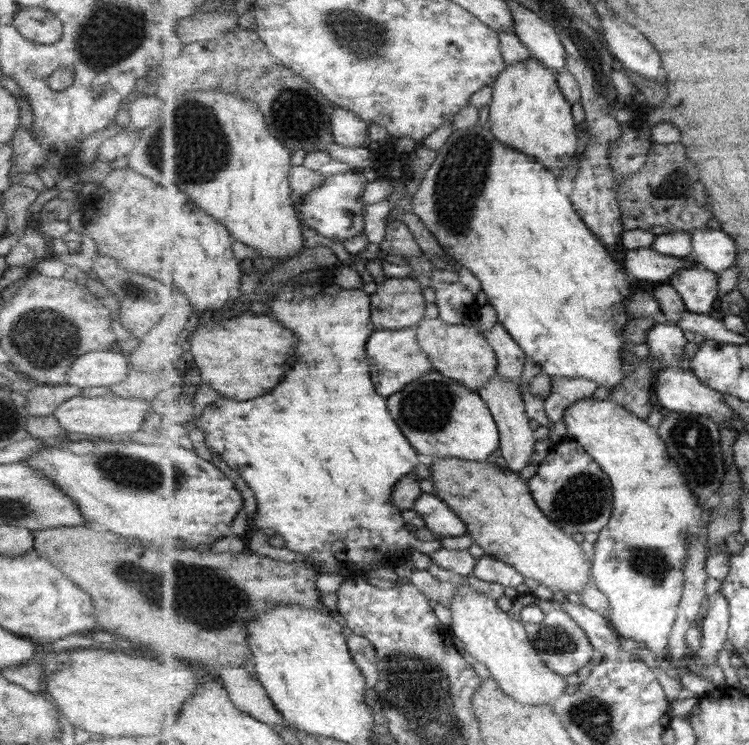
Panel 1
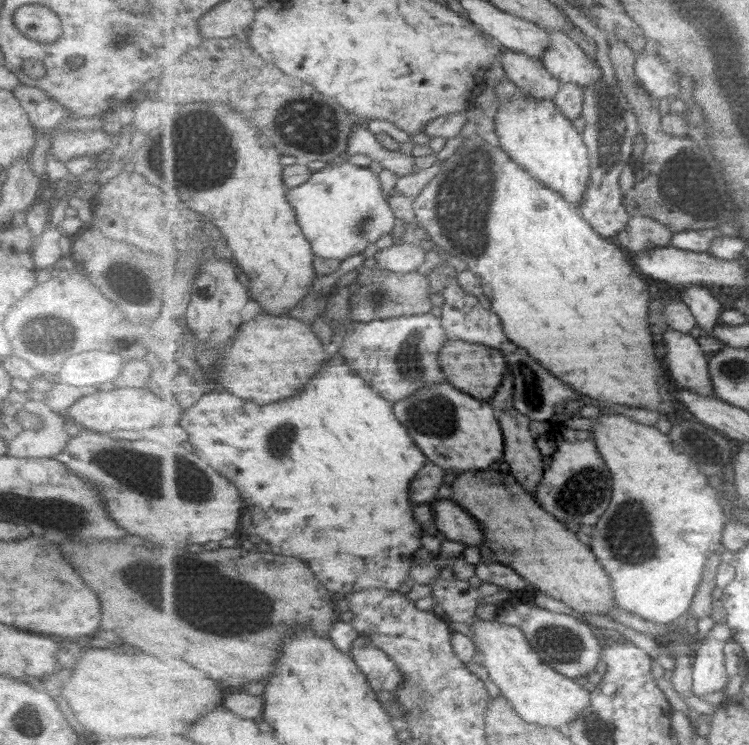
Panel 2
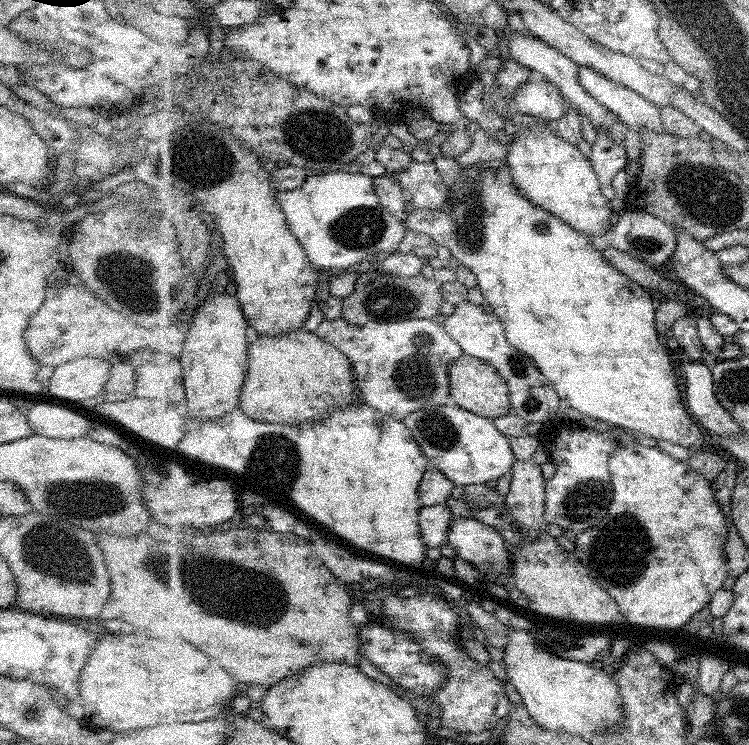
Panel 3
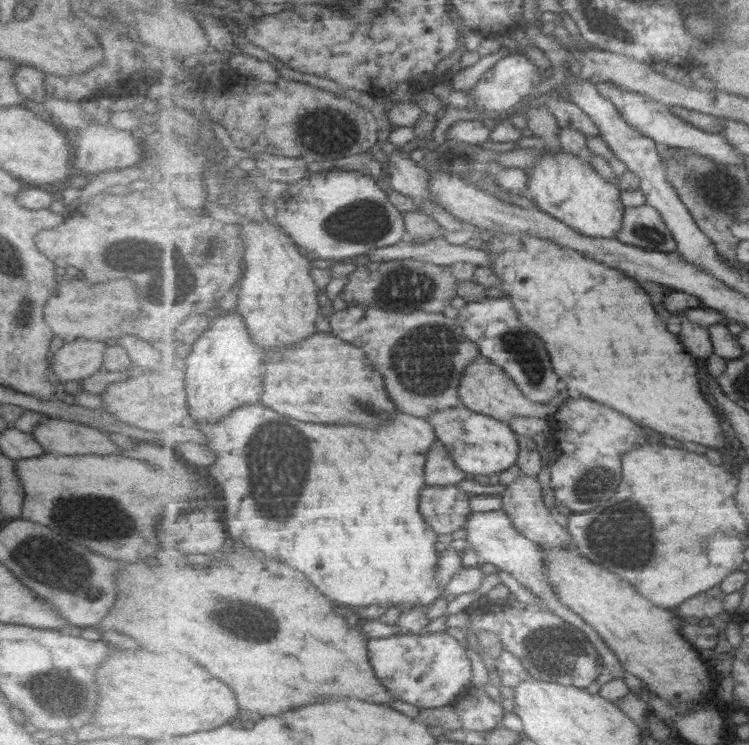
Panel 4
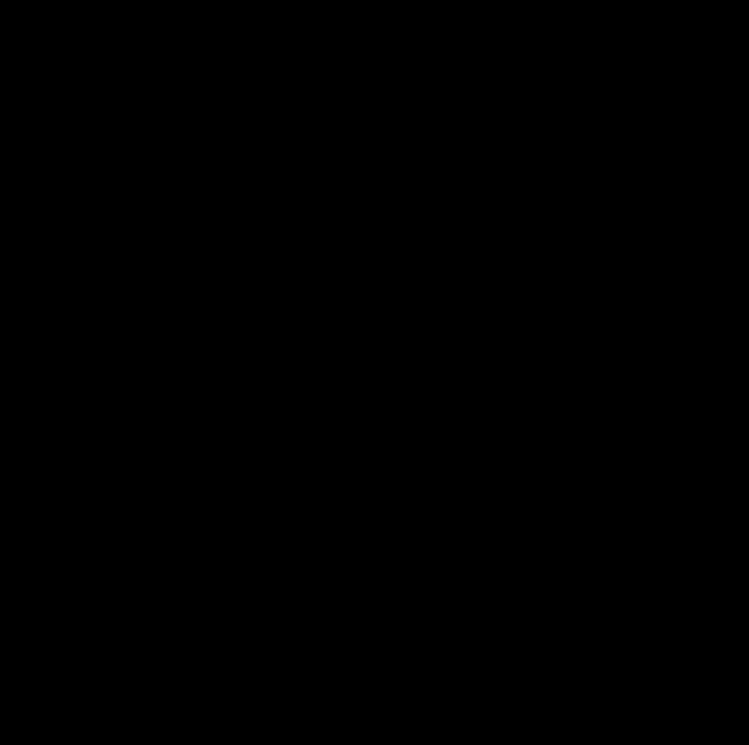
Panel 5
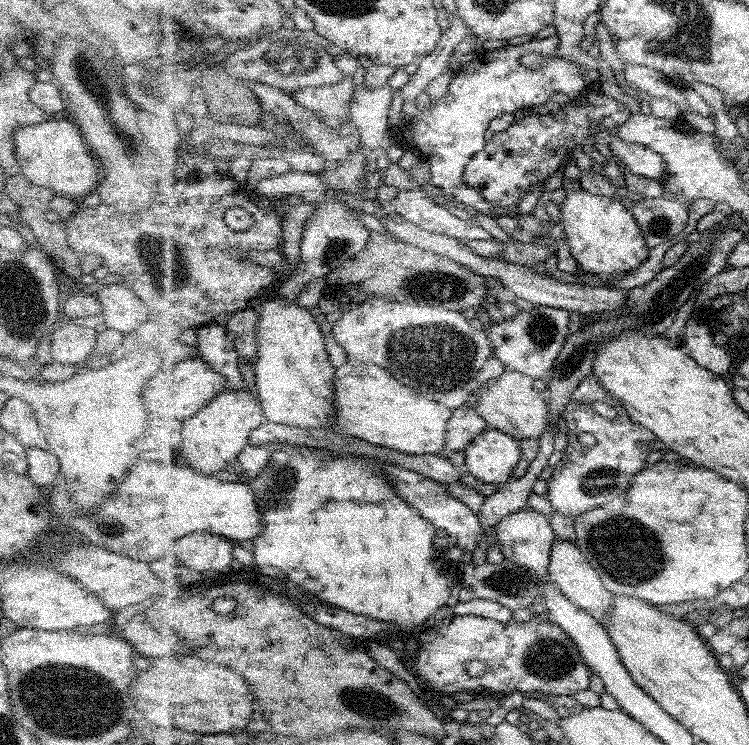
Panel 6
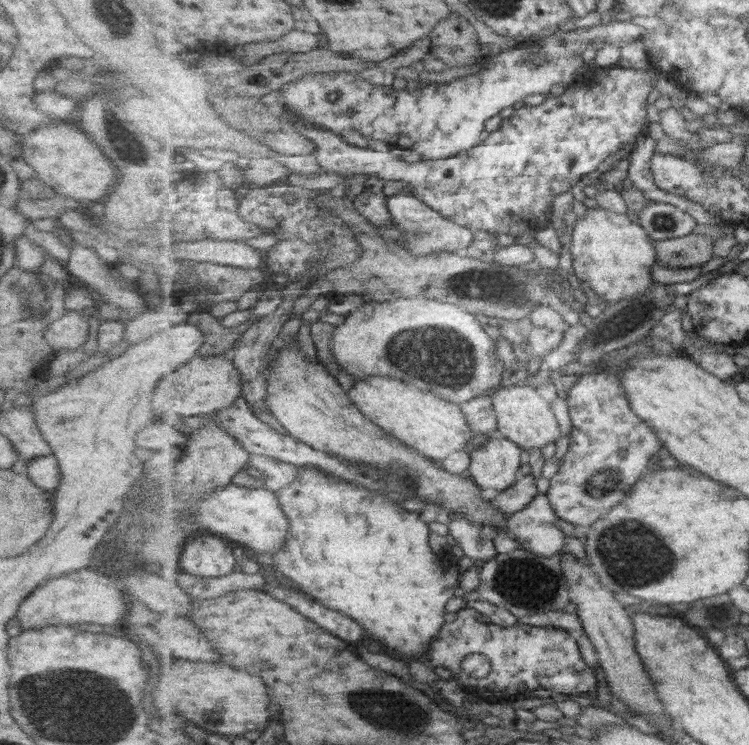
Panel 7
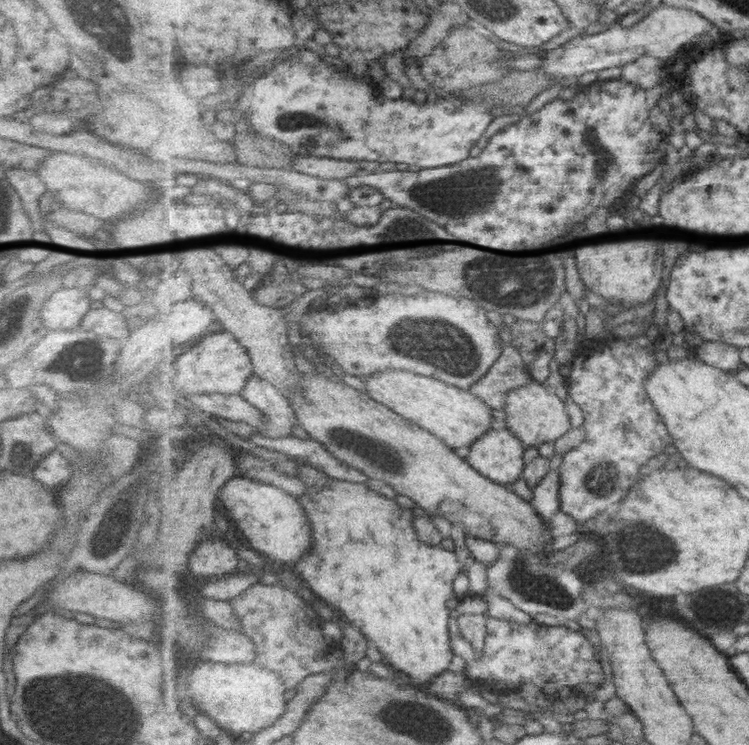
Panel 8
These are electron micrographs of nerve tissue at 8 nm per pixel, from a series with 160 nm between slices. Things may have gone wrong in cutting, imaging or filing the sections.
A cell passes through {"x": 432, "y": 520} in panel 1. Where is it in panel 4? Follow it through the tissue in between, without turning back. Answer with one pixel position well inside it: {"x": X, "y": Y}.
{"x": 497, "y": 541}

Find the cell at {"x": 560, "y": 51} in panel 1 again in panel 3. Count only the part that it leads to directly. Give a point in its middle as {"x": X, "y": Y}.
{"x": 636, "y": 111}

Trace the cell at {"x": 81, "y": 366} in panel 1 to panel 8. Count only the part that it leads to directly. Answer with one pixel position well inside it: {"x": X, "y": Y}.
{"x": 63, "y": 310}

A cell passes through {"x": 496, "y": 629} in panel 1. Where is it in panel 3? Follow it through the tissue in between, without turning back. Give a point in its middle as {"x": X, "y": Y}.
{"x": 567, "y": 696}

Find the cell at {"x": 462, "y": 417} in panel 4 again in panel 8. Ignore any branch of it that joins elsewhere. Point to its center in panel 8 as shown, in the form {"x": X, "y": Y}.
{"x": 500, "y": 455}

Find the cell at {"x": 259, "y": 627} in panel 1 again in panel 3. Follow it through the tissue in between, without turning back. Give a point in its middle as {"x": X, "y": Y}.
{"x": 338, "y": 714}

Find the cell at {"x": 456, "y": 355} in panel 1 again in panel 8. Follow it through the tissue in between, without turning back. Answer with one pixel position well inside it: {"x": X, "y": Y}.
{"x": 535, "y": 415}

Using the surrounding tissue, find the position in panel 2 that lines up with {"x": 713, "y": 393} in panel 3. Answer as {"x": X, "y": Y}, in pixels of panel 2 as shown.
{"x": 717, "y": 382}

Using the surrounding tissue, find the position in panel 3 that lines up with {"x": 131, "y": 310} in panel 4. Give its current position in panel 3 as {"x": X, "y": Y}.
{"x": 128, "y": 319}

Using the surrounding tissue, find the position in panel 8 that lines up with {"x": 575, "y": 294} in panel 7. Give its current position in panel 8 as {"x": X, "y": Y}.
{"x": 575, "y": 281}

